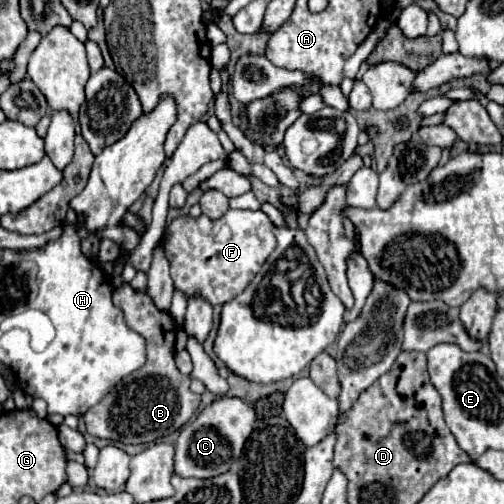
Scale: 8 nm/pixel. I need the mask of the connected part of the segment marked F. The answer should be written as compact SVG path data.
M229 209L217 221L211 221L205 215L201 215L199 219L179 217L167 227L165 243L175 287L181 289L187 297L201 295L211 305L223 305L239 295L247 287L247 283L261 271L263 263L275 247L277 241L273 235L273 223L261 209Z

